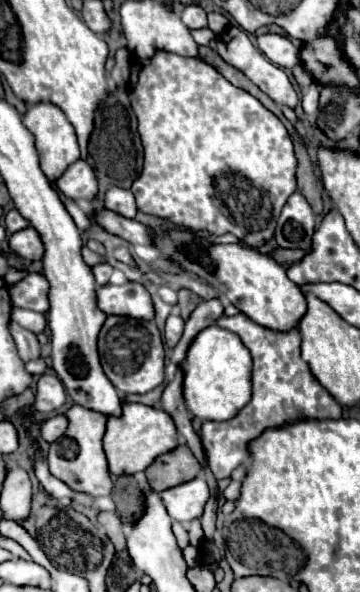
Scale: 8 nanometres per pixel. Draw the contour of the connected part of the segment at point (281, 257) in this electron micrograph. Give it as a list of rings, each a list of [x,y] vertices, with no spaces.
[[[277,248],[277,250],[271,252],[271,256],[273,256],[279,264],[283,264],[283,266],[301,260],[305,254],[307,254],[307,250],[281,250],[281,248]]]

